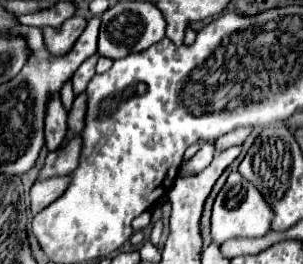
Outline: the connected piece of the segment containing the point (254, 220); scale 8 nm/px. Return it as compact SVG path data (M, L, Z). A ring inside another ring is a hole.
M234 171L234 173L230 173L226 185L222 187L222 191L218 193L218 197L214 201L212 239L216 243L224 243L234 237L262 237L270 231L272 219L274 219L272 207L268 207L268 203L264 203L264 197L260 195L260 191L252 183L248 183L238 171Z

